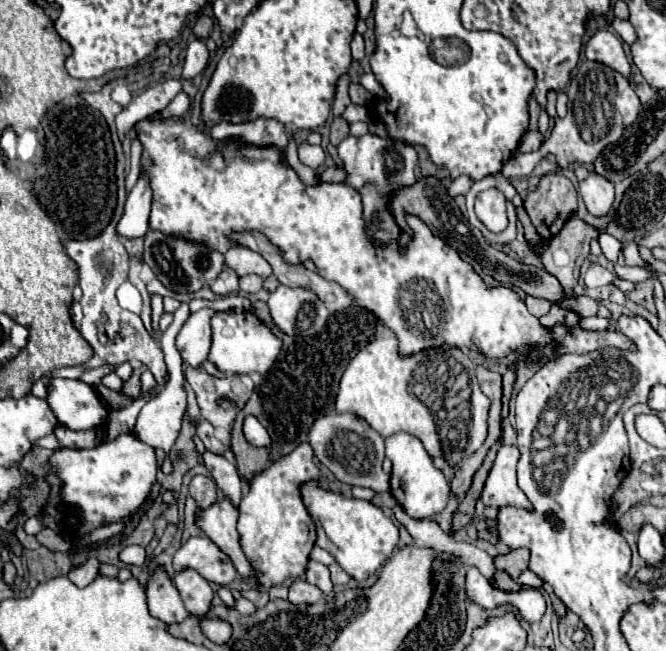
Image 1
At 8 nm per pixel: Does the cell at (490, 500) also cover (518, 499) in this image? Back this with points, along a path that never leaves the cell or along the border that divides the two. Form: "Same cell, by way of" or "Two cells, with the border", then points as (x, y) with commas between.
Same cell, by way of (503, 492)

